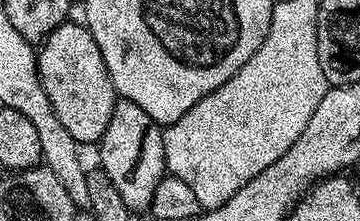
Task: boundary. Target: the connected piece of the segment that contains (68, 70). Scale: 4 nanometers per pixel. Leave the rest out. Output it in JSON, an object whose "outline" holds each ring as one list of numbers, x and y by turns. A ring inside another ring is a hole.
{"outline":[[65,22,47,35,37,54,41,85,58,121,77,143,98,144,109,125,109,117,113,117,117,96,109,69,105,69,105,57,101,57,101,49,93,41,93,33,82,22]]}

